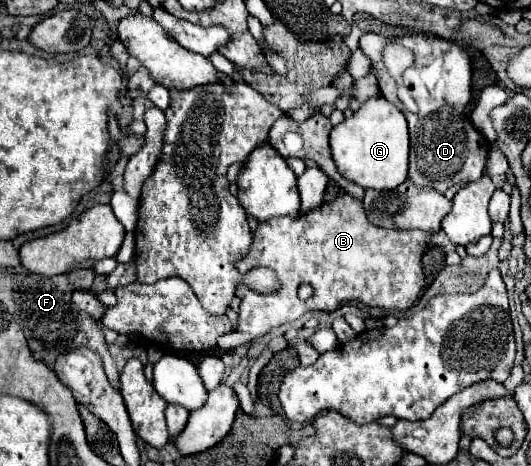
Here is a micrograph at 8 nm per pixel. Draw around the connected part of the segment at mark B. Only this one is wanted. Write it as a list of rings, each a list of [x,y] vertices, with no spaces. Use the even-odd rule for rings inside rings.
[[[344,194],[336,200],[322,204],[306,214],[292,216],[278,216],[270,218],[258,224],[256,232],[252,234],[252,244],[246,252],[246,256],[236,260],[236,268],[240,268],[242,274],[250,272],[252,268],[266,266],[276,272],[278,290],[270,294],[260,294],[246,284],[236,286],[236,296],[240,298],[240,310],[238,310],[238,328],[234,328],[230,334],[218,338],[218,348],[228,352],[236,346],[248,344],[254,338],[264,336],[270,328],[294,322],[304,312],[310,310],[336,310],[336,302],[348,302],[348,300],[360,300],[366,306],[378,306],[386,310],[408,310],[414,306],[414,302],[420,298],[420,292],[424,288],[424,272],[422,272],[422,256],[426,252],[426,246],[434,234],[424,230],[386,230],[370,224],[366,218],[366,212],[362,208],[362,200]],[[300,284],[310,284],[314,288],[312,298],[302,302],[298,298]]]

